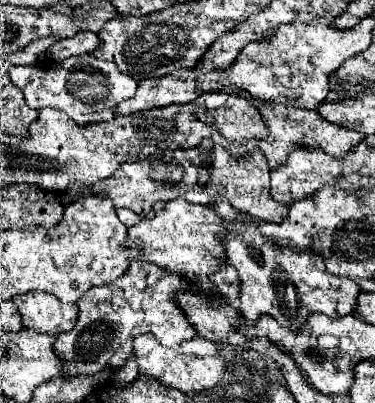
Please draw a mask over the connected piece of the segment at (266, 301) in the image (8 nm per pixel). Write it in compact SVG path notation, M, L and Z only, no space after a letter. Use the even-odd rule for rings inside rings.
M215 199L209 209L219 213L219 221L227 219L227 235L223 237L223 249L227 263L237 269L239 275L239 311L251 323L261 315L275 317L283 327L299 329L311 313L325 313L329 317L343 317L355 309L359 285L351 279L335 277L327 273L323 257L315 251L293 251L275 245L271 239L259 233L251 215L231 209L227 201Z

